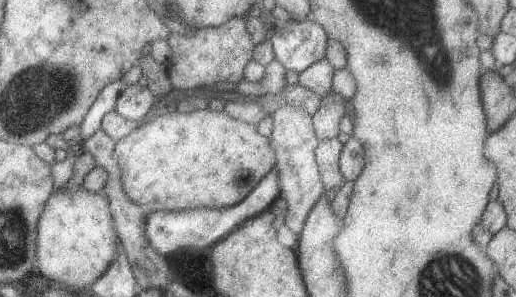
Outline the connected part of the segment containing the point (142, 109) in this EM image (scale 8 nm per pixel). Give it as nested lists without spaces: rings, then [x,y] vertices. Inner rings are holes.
[[[140,84],[128,86],[117,100],[117,109],[127,119],[138,122],[155,107],[156,96],[151,87]]]

